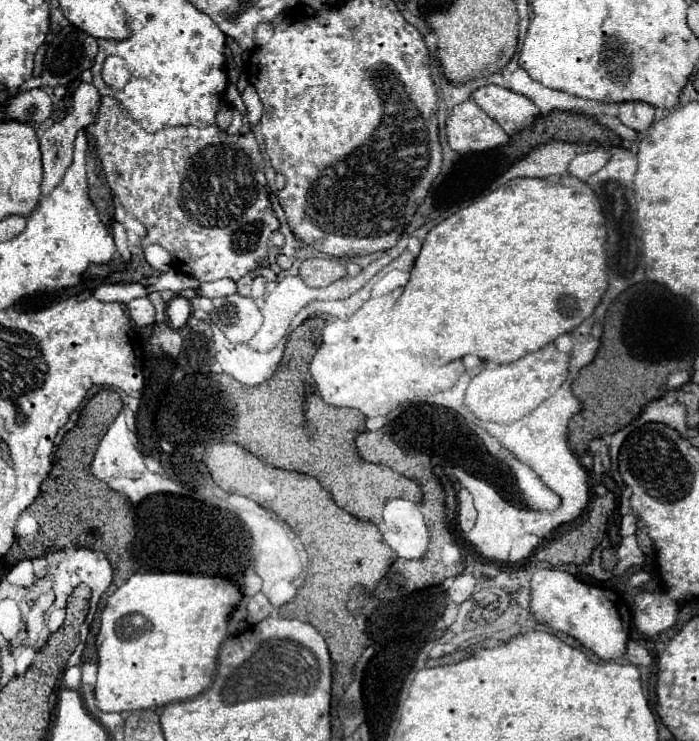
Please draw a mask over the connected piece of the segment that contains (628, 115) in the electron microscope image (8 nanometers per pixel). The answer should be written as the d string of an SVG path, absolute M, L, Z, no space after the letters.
M624 101L618 105L620 107L620 115L618 119L634 129L634 131L646 131L654 119L654 107L642 101Z

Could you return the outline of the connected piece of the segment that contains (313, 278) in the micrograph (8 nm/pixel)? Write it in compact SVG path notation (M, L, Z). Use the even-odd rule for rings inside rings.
M306 259L300 267L300 277L308 287L328 287L346 277L346 267L336 259Z

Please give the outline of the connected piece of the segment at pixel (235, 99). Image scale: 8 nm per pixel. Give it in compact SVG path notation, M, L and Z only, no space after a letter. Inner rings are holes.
M228 83L228 87L226 87L226 101L234 107L234 109L238 109L240 113L244 113L246 111L246 107L244 107L244 103L242 103L242 97L240 97L240 93L236 91L236 85L232 85L232 83Z

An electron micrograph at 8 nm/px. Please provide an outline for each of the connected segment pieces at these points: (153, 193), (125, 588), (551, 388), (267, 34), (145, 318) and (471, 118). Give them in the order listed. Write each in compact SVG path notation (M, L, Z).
M102 97L98 117L88 127L88 133L96 137L98 155L112 193L120 199L126 211L148 229L148 237L142 239L143 249L148 245L160 245L170 253L168 271L191 275L198 281L238 281L246 273L268 265L268 243L272 233L280 229L280 221L266 195L262 153L252 131L246 135L228 135L216 125L186 125L148 133L138 121L124 113L114 97Z
M134 573L114 595L110 595L96 639L98 675L92 685L94 701L104 713L152 709L172 701L200 695L212 685L218 649L228 637L228 619L242 601L236 583L222 577L188 573Z
M554 343L546 345L544 351L538 349L506 365L488 363L486 369L470 381L466 391L466 407L478 419L494 421L494 423L514 423L522 419L526 413L530 413L532 409L536 409L542 401L554 395L554 391L566 381L570 373L568 363L570 363L570 355L558 351Z
M260 23L256 27L256 45L264 45L268 43L272 37L272 25L270 23Z
M146 297L130 301L128 303L128 315L138 327L148 327L148 325L152 325L156 321L154 319L154 307Z
M474 101L456 105L446 119L448 143L456 153L486 151L508 141L508 135L496 121L486 117Z

